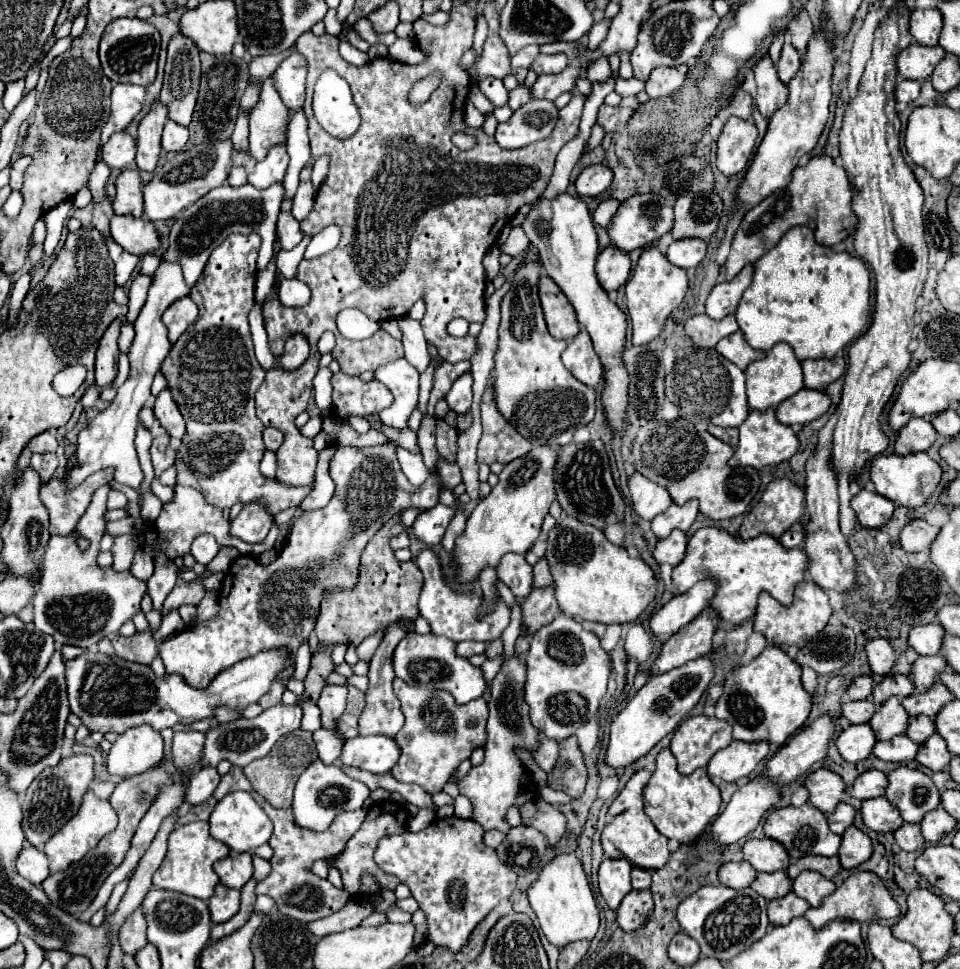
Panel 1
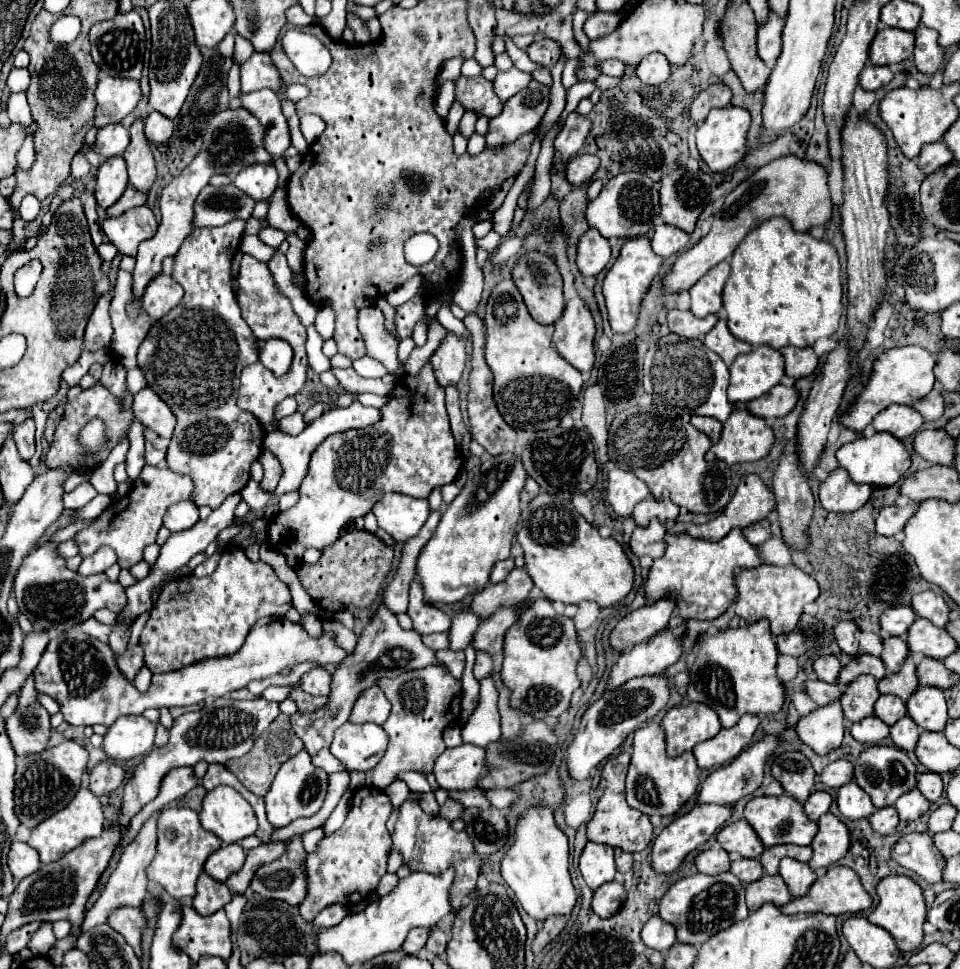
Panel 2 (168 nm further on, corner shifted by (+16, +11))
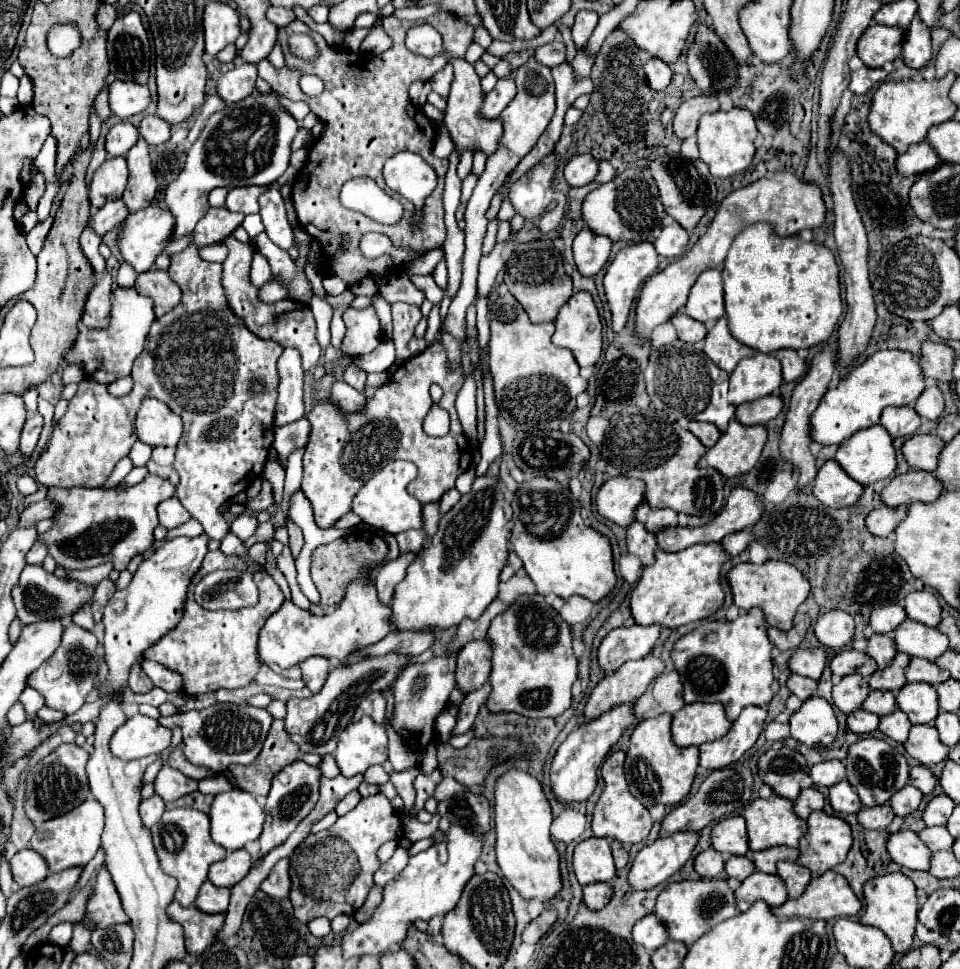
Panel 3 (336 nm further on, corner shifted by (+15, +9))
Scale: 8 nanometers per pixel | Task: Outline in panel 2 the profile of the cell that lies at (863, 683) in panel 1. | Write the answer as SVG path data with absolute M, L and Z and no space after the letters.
M822 655L814 661L814 671L818 675L820 681L826 681L826 683L836 683L838 681L838 675L840 675L840 661L834 657L834 655Z

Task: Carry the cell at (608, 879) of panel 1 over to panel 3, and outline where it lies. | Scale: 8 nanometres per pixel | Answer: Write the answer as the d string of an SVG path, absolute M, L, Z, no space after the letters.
M591 837L581 841L573 851L573 871L581 885L613 879L615 863L609 841L605 837Z

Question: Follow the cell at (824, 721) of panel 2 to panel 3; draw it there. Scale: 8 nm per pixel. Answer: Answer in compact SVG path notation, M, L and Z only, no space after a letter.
M811 697L789 717L791 737L805 745L829 745L837 735L837 719L833 707L821 699Z

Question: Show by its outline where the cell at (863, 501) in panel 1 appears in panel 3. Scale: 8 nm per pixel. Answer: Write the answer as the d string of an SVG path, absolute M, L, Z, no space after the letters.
M827 461L815 477L813 495L827 507L841 509L855 505L863 493L863 485L845 475L837 461Z

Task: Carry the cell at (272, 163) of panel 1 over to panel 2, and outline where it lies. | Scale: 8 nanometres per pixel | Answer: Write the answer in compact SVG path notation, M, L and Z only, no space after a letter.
M248 165L248 169L242 169L234 177L234 185L254 199L272 197L276 181L278 173L274 165Z

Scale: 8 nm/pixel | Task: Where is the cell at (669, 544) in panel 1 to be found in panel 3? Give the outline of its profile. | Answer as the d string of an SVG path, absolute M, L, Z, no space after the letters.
M633 521L633 523L627 527L627 551L629 551L631 555L637 555L643 565L651 565L651 563L655 561L655 557L653 557L655 547L657 547L655 535L649 533L649 531L643 527L643 523Z

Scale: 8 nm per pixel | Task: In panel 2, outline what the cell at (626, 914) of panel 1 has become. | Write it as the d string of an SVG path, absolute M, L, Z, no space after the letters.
M618 881L604 883L600 889L594 891L592 899L592 911L600 917L612 917L618 913L620 905L624 905L624 885Z

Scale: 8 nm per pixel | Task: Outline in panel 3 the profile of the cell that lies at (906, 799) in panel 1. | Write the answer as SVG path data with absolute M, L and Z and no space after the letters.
M865 737L849 747L847 759L845 759L845 769L847 769L847 781L855 787L855 791L861 797L861 803L865 807L875 807L875 805L887 803L895 791L899 791L901 787L905 787L909 783L907 759L895 747L891 747L887 741L875 739L875 737Z

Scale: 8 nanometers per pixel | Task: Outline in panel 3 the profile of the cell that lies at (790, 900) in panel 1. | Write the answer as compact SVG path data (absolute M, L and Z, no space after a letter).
M759 871L749 875L749 879L745 879L735 889L735 895L737 895L739 911L745 911L747 907L751 907L751 903L755 903L759 899L769 903L769 907L777 907L787 901L787 891L785 891L783 879L779 875L767 875L767 873L759 873Z

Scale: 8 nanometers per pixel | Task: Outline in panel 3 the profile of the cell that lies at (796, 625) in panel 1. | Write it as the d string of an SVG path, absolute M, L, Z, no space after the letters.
M765 561L761 565L755 563L737 563L727 573L727 583L733 593L733 601L739 609L749 611L751 607L761 607L765 621L771 627L787 631L793 627L793 617L797 613L797 607L807 599L809 595L809 581L801 575L801 571L789 563L783 561Z

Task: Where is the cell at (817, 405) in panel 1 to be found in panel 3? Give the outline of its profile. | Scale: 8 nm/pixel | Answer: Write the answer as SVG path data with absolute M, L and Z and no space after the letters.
M769 395L761 397L753 403L743 403L735 411L735 419L743 425L763 425L779 415L783 407L783 401L779 395Z

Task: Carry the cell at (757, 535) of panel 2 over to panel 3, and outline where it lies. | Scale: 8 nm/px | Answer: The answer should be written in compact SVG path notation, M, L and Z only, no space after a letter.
M745 529L745 531L739 531L739 533L727 535L727 537L721 541L721 547L723 547L723 551L727 551L731 557L735 557L735 555L739 555L743 549L747 549L751 541L753 541L753 535L751 535L751 531Z

